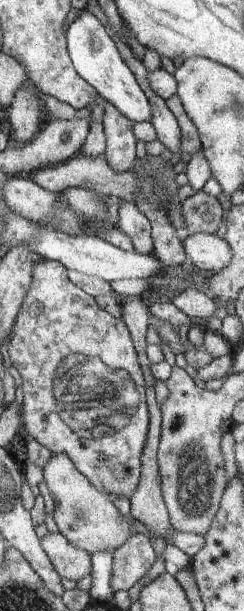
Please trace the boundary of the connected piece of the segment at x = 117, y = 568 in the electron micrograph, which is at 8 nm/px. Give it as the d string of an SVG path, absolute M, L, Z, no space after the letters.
M141 532L132 534L112 554L110 585L114 592L129 590L137 580L145 576L156 558L151 539Z

